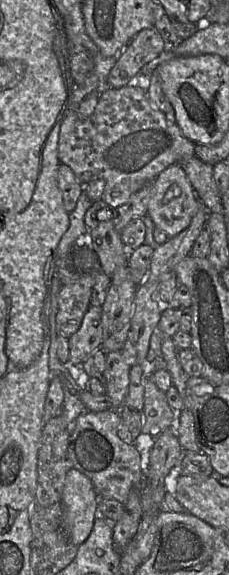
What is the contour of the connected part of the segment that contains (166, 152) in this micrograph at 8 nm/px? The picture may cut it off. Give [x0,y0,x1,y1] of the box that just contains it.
[58,84,195,209]

